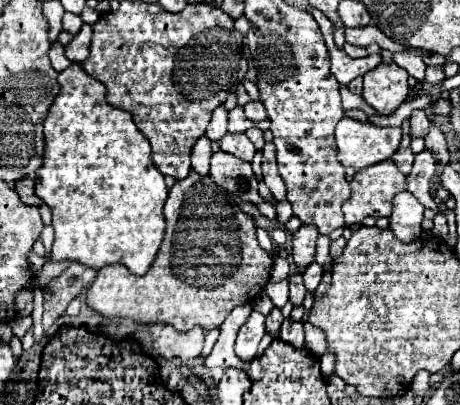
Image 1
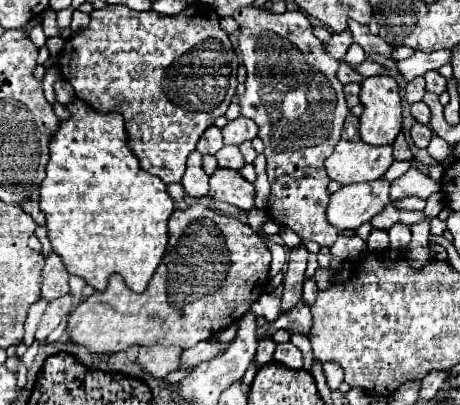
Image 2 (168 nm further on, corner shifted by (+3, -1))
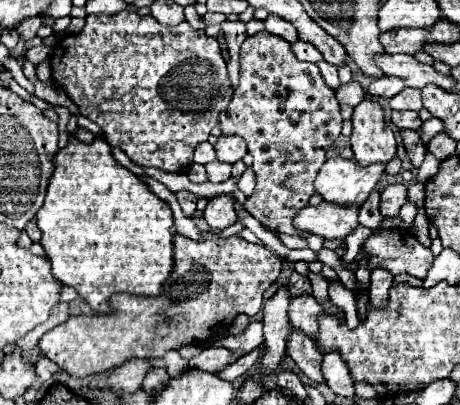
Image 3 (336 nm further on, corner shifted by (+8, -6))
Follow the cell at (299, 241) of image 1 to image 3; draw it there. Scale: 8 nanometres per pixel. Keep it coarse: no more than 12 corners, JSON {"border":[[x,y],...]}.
{"border":[[290,288],[264,302],[262,374],[278,368],[290,332]]}

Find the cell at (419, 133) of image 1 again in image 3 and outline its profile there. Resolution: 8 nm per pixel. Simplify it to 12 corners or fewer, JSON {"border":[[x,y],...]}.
{"border":[[402,130],[404,146],[418,168],[426,156],[420,132]]}

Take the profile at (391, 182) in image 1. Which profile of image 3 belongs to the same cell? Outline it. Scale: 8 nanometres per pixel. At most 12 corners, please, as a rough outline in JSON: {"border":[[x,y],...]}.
{"border":[[328,204],[302,208],[296,228],[326,240],[358,228],[360,206]]}

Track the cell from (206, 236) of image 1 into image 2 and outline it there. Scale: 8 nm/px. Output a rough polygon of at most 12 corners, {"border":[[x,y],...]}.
{"border":[[201,203],[149,289],[111,275],[67,319],[95,355],[193,347],[251,309],[271,251]]}

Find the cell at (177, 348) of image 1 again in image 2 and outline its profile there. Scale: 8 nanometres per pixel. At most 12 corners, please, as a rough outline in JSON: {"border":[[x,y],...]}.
{"border":[[139,347],[137,363],[155,379],[179,367],[179,347]]}

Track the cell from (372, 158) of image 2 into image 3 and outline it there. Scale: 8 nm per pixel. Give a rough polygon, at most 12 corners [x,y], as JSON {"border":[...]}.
{"border":[[328,158],[316,192],[334,204],[364,204],[384,164]]}

